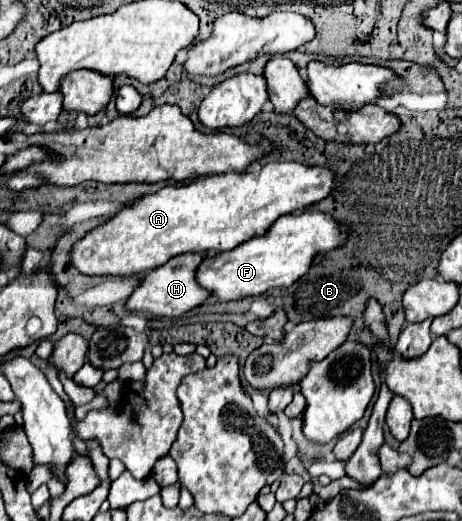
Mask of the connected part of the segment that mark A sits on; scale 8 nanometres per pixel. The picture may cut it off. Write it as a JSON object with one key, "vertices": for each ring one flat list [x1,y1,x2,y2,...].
{"vertices":[[269,162,259,172,225,172,197,178,185,186,165,186,157,194,133,200,131,206,123,208,107,224,91,230,73,246,71,262,79,272,91,276,129,276,159,268,185,252,227,252,251,238,265,236,279,216,293,214,327,198,333,192,333,180,335,172,329,168,299,162]]}

